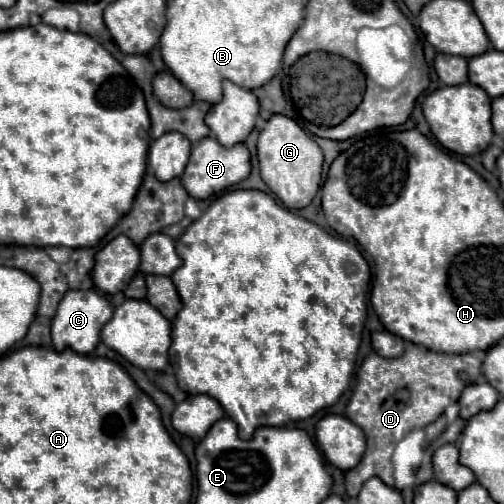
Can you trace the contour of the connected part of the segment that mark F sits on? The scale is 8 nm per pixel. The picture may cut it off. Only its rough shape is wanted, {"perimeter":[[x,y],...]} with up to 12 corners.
{"perimeter":[[195,143],[181,183],[207,199],[251,171],[243,143]]}

